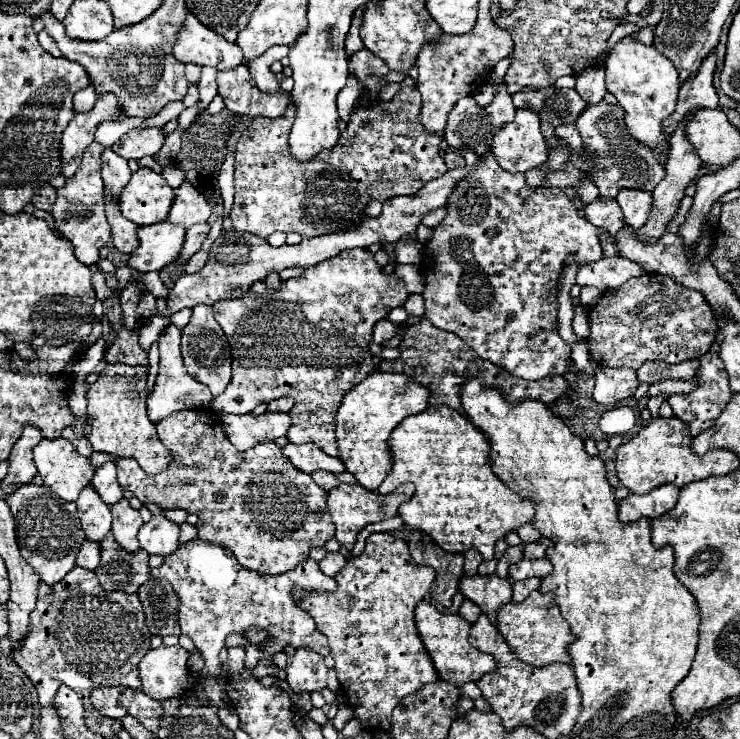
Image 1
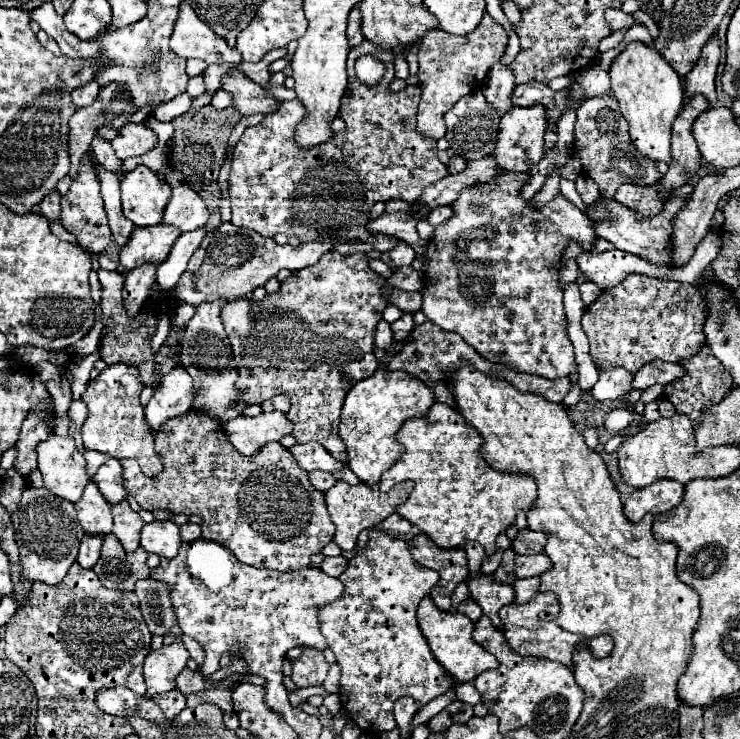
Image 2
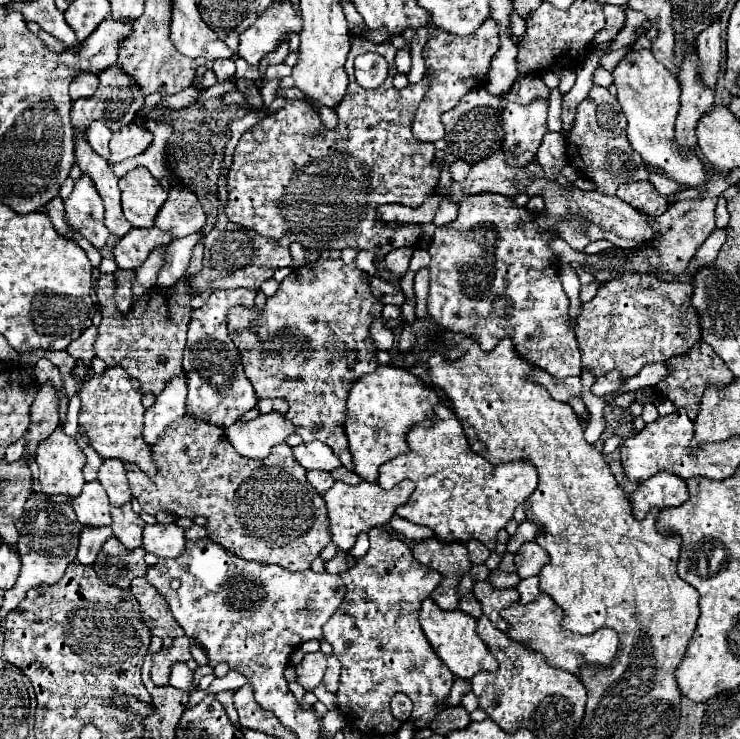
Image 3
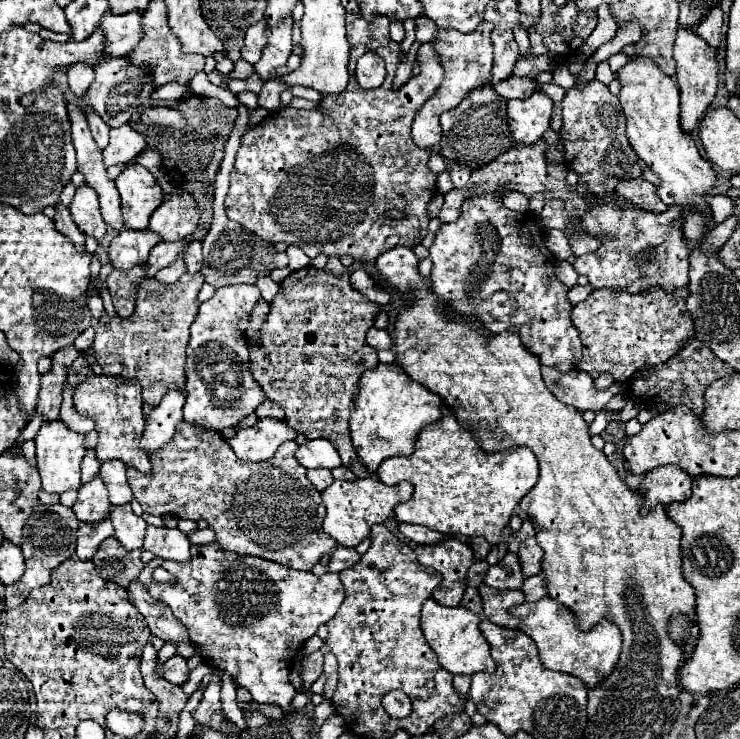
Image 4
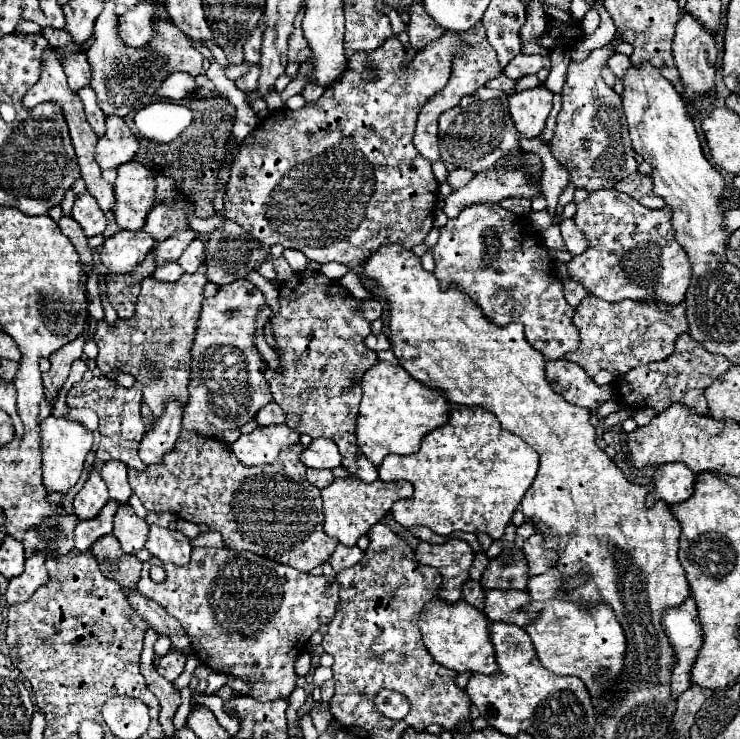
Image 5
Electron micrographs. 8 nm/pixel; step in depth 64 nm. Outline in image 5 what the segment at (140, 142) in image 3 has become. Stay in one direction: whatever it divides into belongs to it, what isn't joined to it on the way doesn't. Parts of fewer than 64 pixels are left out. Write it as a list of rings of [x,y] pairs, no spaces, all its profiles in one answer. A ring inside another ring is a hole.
[[[118,116],[106,118],[106,136],[98,140],[96,146],[96,162],[100,168],[118,168],[134,160],[134,154],[140,148],[138,138],[126,126],[126,122]]]

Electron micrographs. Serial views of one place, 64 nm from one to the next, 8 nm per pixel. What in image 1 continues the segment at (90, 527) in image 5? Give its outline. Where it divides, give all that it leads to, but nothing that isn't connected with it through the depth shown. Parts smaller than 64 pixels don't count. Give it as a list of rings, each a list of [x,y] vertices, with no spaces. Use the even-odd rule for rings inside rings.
[[[84,540],[82,548],[76,556],[76,564],[82,568],[88,568],[88,570],[96,570],[96,566],[100,564],[100,546],[90,540]]]

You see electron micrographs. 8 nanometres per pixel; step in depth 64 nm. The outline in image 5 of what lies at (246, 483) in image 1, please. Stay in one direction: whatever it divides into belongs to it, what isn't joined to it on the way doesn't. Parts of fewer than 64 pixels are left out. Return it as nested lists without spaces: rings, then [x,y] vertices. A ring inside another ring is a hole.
[[[182,428],[178,444],[174,444],[174,448],[166,452],[162,462],[150,464],[146,472],[129,469],[128,482],[148,512],[172,512],[182,520],[206,524],[210,530],[222,534],[226,548],[248,550],[258,556],[266,556],[280,564],[292,566],[296,570],[310,572],[332,556],[334,548],[338,546],[338,540],[326,536],[322,530],[322,498],[320,490],[306,480],[306,466],[300,462],[302,450],[304,446],[298,442],[290,448],[284,448],[278,454],[278,460],[274,460],[274,464],[246,468],[246,464],[242,464],[234,456],[234,452],[230,452],[230,446],[222,444],[218,438],[200,436]]]

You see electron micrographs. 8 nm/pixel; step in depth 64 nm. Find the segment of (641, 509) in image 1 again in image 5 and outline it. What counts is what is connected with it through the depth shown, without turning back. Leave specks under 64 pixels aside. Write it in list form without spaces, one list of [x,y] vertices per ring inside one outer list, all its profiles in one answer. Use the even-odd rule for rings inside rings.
[[[662,464],[652,476],[654,500],[664,500],[666,504],[678,504],[692,496],[694,492],[694,472],[684,464]]]

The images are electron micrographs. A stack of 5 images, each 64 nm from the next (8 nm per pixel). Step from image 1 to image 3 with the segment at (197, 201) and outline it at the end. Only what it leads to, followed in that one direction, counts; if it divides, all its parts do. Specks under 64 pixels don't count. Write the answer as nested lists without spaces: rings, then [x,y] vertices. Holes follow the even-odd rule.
[[[174,186],[154,226],[172,232],[174,238],[182,238],[192,232],[200,232],[204,224],[206,224],[206,212],[196,194],[184,186]]]

